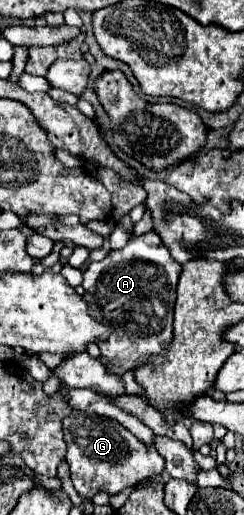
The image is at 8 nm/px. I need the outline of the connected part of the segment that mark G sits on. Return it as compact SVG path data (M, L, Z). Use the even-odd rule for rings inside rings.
M73 411L63 419L63 435L67 441L65 459L71 467L71 481L81 497L93 497L99 491L111 493L111 489L115 495L165 469L165 461L153 445L143 445L129 429L123 429L123 425L109 417Z

